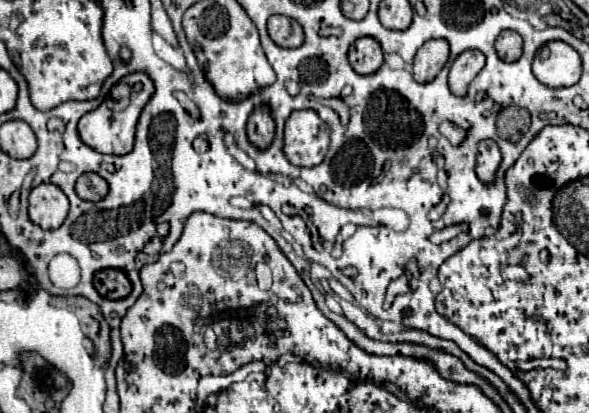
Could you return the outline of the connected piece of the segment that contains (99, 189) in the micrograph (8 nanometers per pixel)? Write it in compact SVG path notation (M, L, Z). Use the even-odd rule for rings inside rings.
M86 172L76 182L76 194L82 200L98 202L98 200L102 200L108 194L108 182L102 176L94 174L94 172Z

